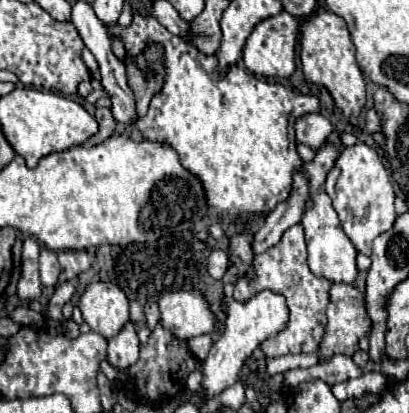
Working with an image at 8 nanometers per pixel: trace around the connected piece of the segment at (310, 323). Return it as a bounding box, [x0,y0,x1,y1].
[233,225,331,357]

